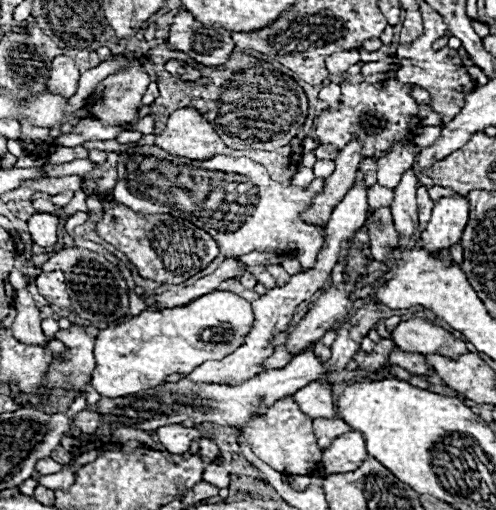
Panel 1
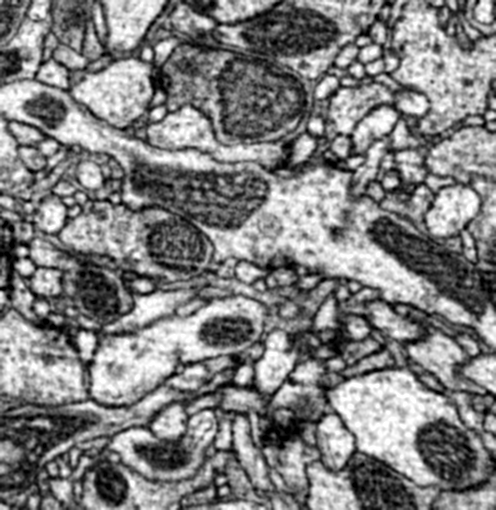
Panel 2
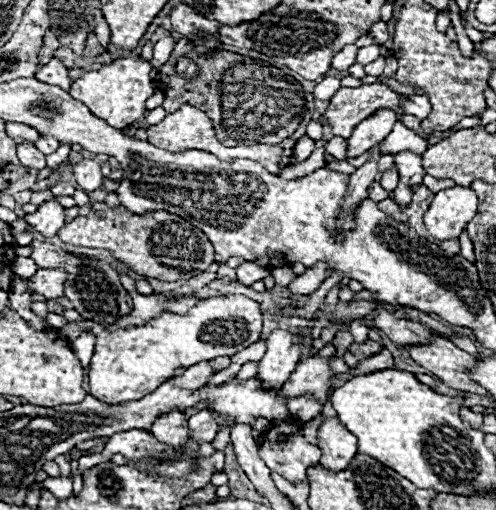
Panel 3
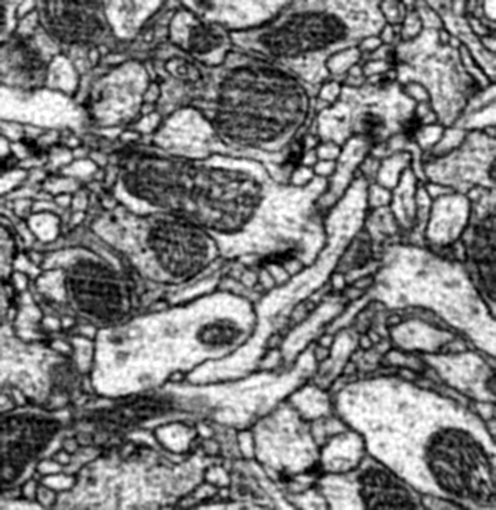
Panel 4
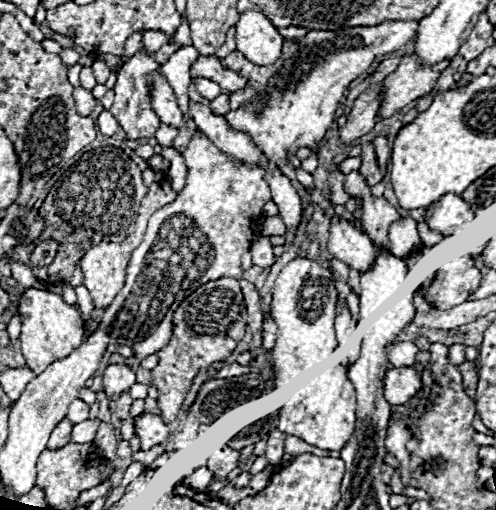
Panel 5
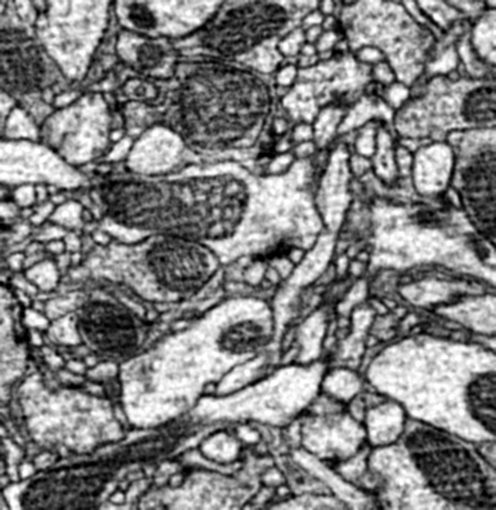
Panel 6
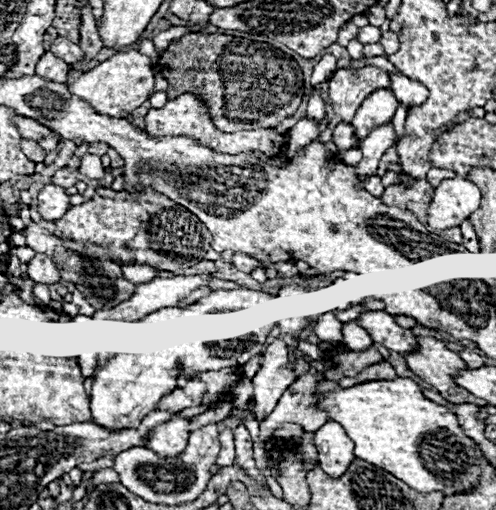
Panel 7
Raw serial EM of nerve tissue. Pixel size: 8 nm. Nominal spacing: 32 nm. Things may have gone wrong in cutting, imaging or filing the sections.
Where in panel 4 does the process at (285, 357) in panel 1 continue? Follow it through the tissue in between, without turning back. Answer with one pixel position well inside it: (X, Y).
(274, 358)

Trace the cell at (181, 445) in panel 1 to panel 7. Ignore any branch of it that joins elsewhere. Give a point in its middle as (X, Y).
(170, 439)

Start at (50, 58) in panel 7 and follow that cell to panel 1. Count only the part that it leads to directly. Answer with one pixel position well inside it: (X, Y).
(64, 75)

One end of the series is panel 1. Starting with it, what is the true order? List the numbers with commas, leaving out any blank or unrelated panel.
1, 4, 6, 5, 3, 2, 7

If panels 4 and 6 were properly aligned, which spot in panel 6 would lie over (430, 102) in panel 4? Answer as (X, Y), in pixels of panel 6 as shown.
(387, 62)

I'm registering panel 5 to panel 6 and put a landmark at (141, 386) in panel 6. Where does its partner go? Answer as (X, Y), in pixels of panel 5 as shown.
(309, 419)

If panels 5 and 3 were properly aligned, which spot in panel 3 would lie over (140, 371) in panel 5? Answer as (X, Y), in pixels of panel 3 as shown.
(99, 194)

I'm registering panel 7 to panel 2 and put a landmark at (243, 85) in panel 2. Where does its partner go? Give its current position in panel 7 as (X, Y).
(242, 69)

